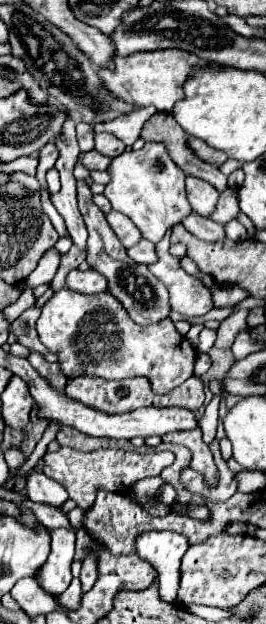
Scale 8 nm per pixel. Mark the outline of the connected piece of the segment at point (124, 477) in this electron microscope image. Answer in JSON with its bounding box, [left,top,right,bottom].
[44,447,175,509]

